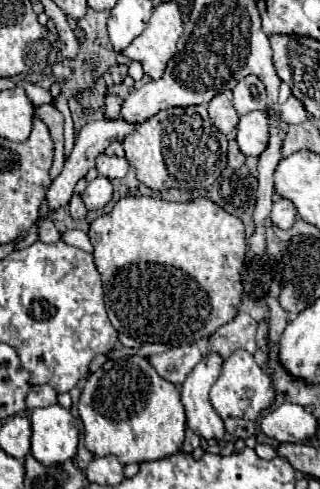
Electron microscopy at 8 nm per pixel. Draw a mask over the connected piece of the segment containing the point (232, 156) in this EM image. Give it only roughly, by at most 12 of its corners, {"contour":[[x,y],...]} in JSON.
{"contour":[[235,139],[229,141],[227,165],[237,169],[245,165],[245,155]]}

